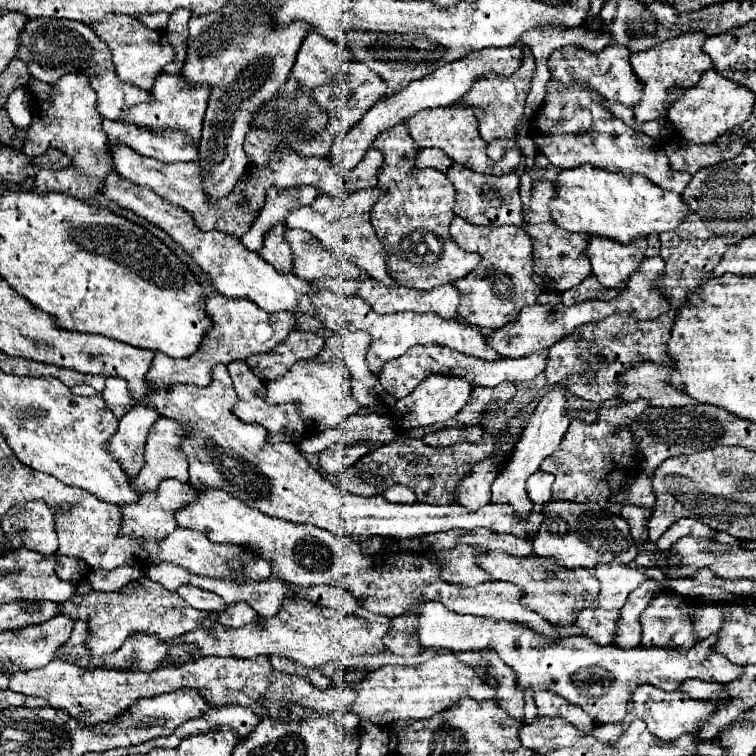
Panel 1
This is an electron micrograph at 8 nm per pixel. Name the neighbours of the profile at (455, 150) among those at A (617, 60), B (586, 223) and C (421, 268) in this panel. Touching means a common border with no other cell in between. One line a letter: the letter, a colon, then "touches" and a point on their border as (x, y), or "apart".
A: apart
B: apart
C: touches (410, 136)

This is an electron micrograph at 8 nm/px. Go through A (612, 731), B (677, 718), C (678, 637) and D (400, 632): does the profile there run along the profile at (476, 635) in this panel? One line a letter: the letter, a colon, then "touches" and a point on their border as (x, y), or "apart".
A: touches (609, 721)
B: touches (652, 685)
C: touches (667, 647)
D: touches (417, 627)

